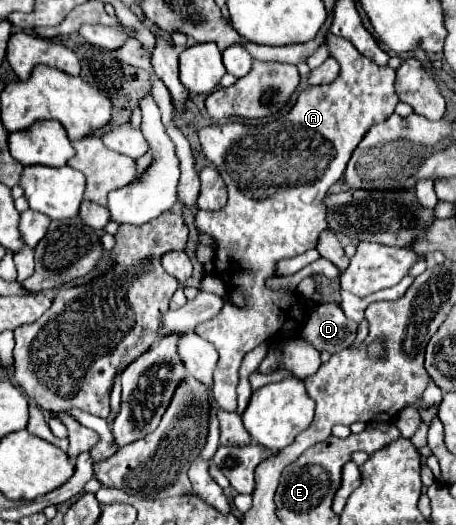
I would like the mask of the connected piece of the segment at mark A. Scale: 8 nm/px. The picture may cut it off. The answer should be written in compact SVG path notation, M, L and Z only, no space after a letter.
M327 34L327 46L331 48L331 56L337 62L341 62L339 78L327 86L311 86L299 92L297 102L287 114L287 118L265 126L229 122L229 124L217 124L217 126L207 126L199 130L199 140L205 156L217 166L219 174L227 184L229 202L225 208L217 212L199 212L199 220L195 220L195 226L199 234L213 238L217 244L215 258L213 258L215 274L223 280L229 280L225 284L229 284L231 290L239 290L245 296L245 306L235 306L231 300L225 300L221 312L215 318L195 328L195 334L211 342L219 352L219 362L213 374L213 396L215 396L215 404L229 412L235 412L237 408L235 388L237 388L239 366L243 362L243 356L249 350L257 348L259 344L265 344L265 342L269 342L271 346L277 344L281 348L281 360L277 370L287 370L297 378L309 378L321 366L321 352L313 348L301 334L301 324L305 322L305 316L307 316L305 300L299 294L293 294L283 288L269 290L265 288L265 280L277 276L279 260L293 258L297 254L303 254L315 248L321 230L327 228L325 206L323 206L323 198L327 190L343 176L351 154L357 148L357 144L363 140L365 132L373 124L381 124L385 118L389 118L399 102L393 88L395 70L391 66L377 68L367 56L361 56L361 52L357 52L357 48L353 48L349 40L343 40L333 34Z

